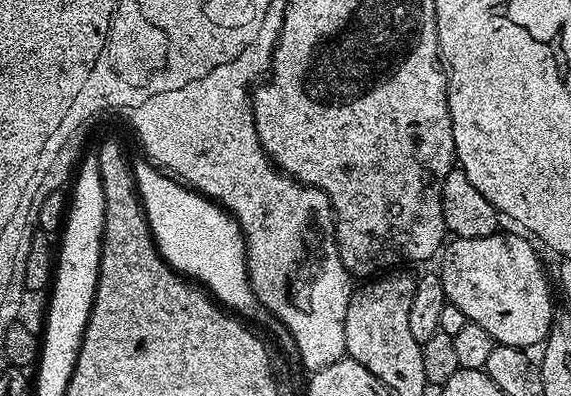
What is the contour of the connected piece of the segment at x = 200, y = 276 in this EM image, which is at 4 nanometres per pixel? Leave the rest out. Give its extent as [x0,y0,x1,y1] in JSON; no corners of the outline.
[132,158,250,305]

